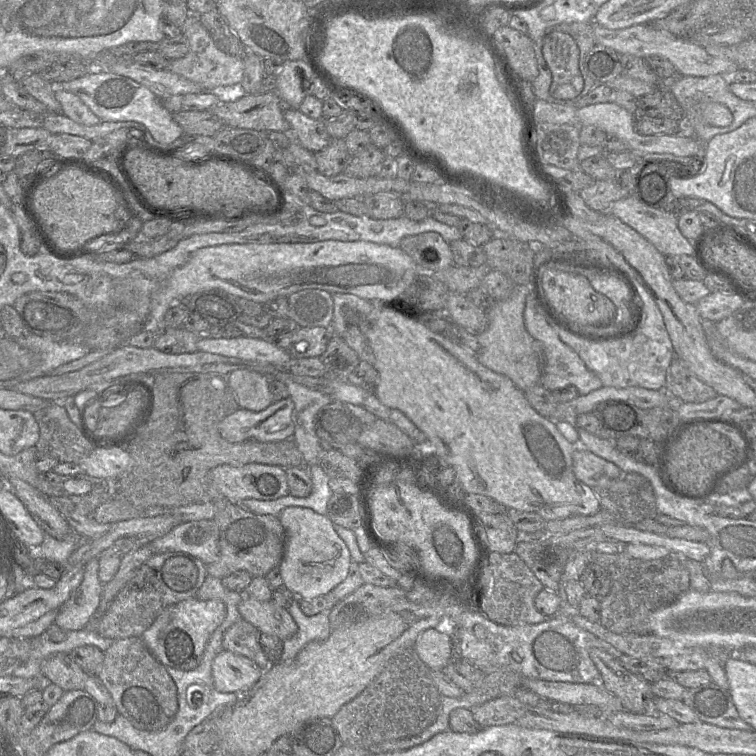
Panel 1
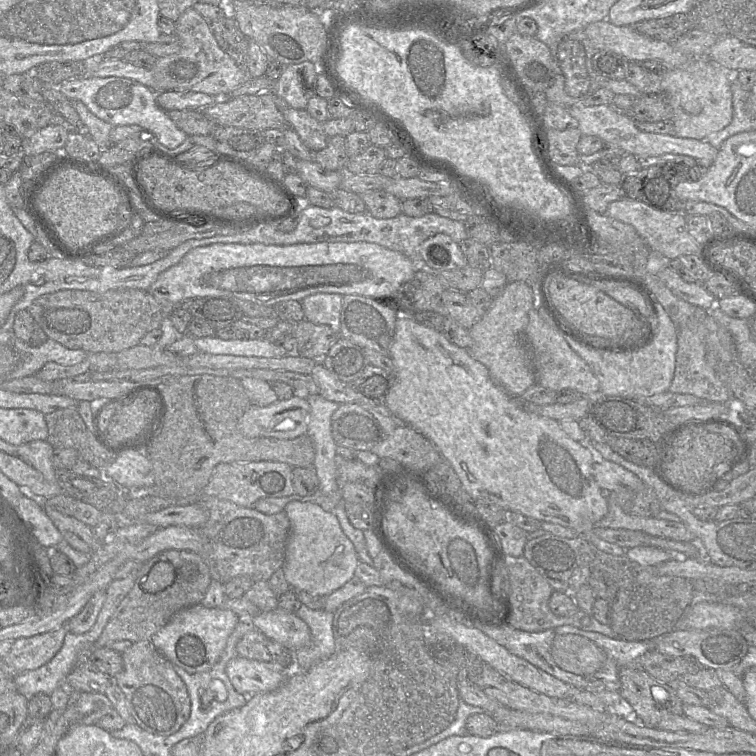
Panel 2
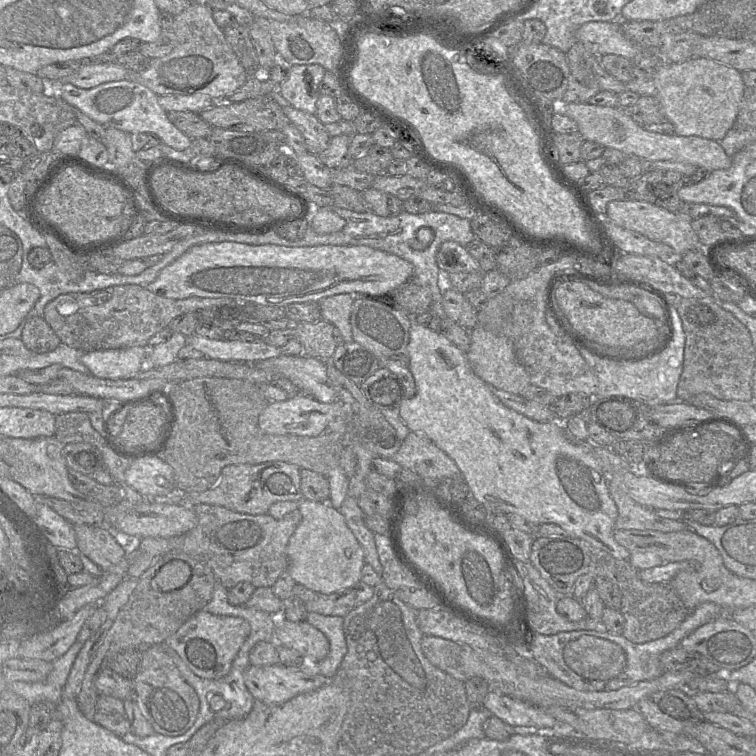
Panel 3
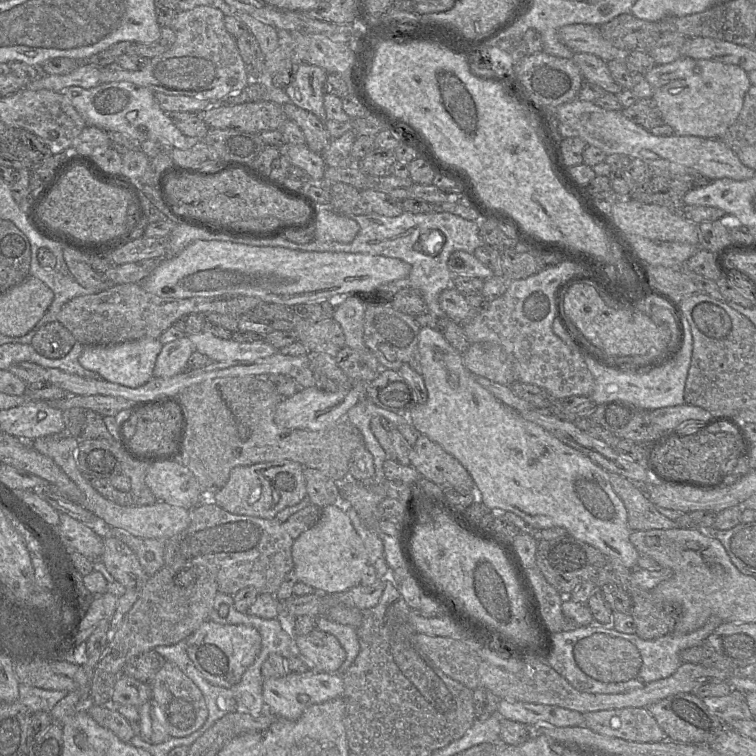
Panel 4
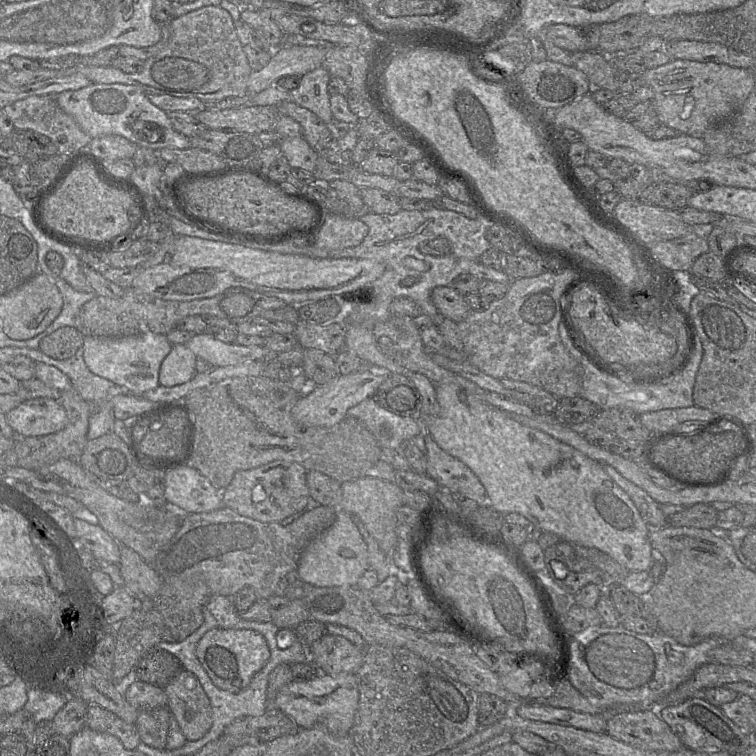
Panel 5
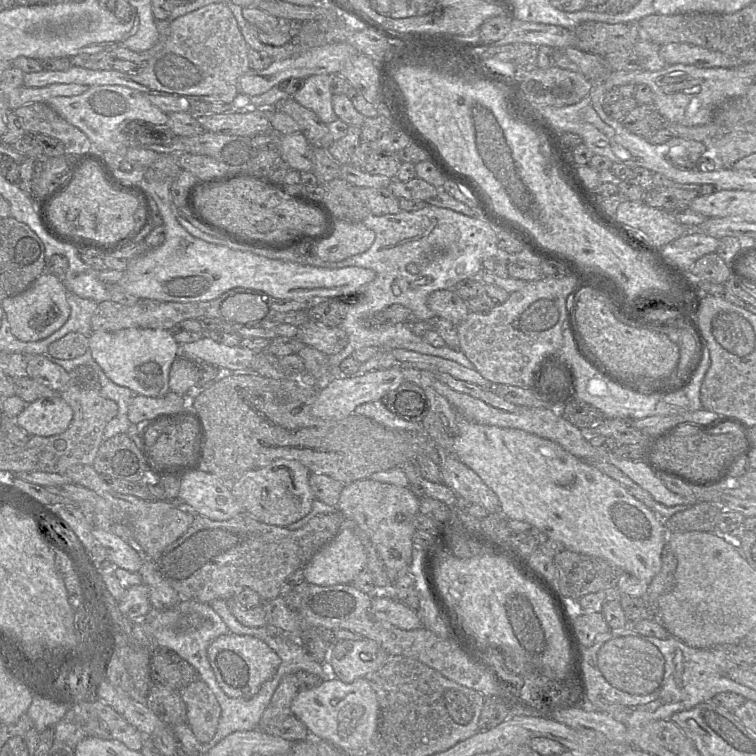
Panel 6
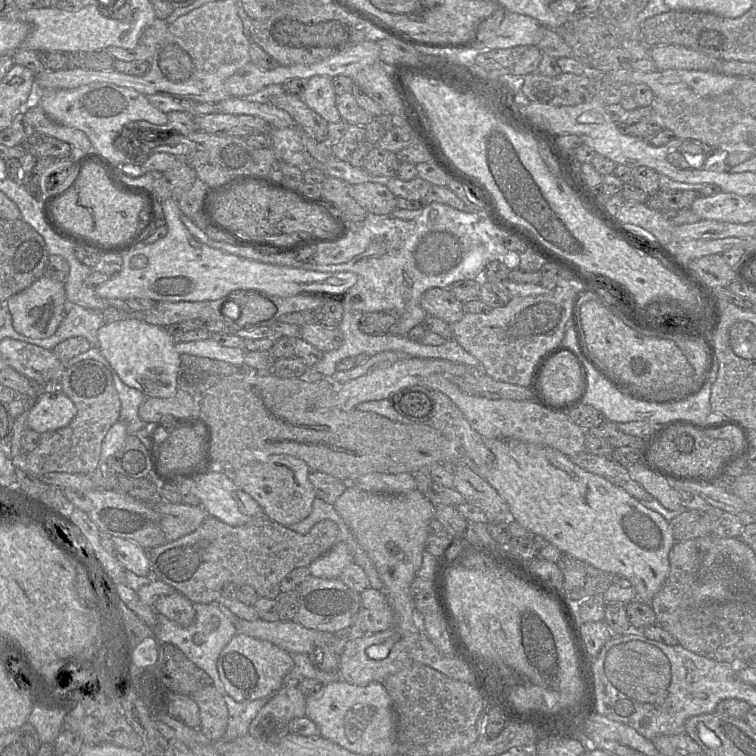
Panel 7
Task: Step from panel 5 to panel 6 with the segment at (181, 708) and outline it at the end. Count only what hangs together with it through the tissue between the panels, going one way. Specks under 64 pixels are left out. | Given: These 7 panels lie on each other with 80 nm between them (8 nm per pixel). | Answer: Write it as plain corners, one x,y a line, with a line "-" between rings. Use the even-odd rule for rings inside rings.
200,678
179,693
186,704
187,724
201,743
207,743
213,738
221,716
215,694

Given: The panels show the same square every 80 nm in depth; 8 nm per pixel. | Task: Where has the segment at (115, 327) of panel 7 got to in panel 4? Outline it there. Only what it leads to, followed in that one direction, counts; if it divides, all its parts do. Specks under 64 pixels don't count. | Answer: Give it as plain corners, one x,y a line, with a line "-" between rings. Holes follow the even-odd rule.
149,338
110,345
84,346
79,363
106,381
136,388
153,377
154,365
162,346
158,339

